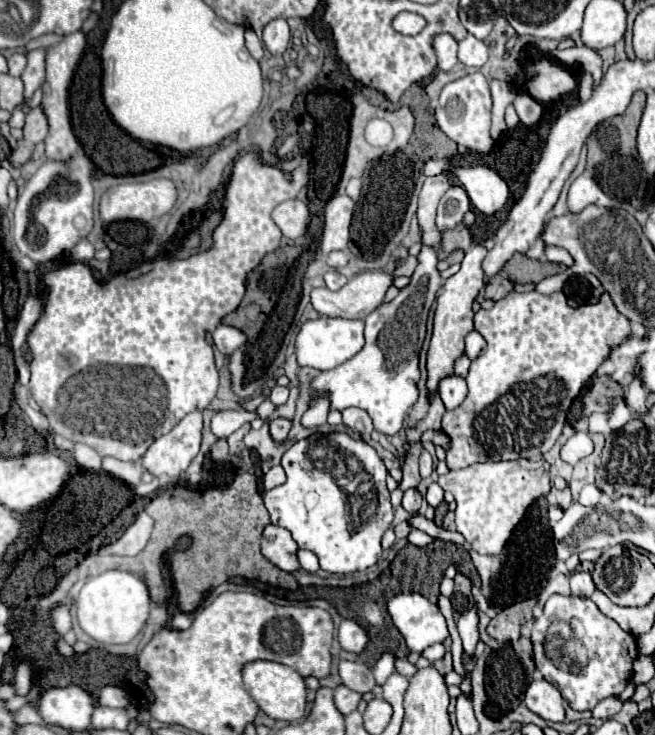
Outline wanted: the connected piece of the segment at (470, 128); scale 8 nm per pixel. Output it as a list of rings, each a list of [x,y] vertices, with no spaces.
[[[474,72],[442,88],[440,100],[436,106],[436,122],[448,138],[454,138],[456,144],[486,156],[494,146],[494,140],[490,136],[490,108],[492,108],[492,98],[490,98],[488,82],[482,72]]]

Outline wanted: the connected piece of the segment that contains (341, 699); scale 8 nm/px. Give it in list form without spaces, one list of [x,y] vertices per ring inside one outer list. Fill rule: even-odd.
[[[338,686],[338,688],[334,690],[334,702],[336,702],[336,708],[338,708],[344,716],[356,710],[360,698],[362,698],[362,696],[360,696],[358,692],[354,692],[354,690],[346,688],[346,686]]]

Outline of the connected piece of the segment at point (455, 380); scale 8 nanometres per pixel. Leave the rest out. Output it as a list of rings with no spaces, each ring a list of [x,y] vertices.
[[[460,376],[444,378],[444,380],[440,382],[438,394],[440,394],[446,410],[454,410],[454,408],[458,408],[458,406],[464,402],[464,398],[466,398],[466,394],[468,394],[466,380],[460,378]]]

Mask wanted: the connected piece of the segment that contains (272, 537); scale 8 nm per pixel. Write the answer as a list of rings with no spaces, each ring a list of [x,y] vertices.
[[[268,524],[262,534],[262,554],[268,558],[274,566],[278,566],[284,572],[296,572],[300,568],[298,562],[298,544],[294,542],[292,534],[286,528]]]

